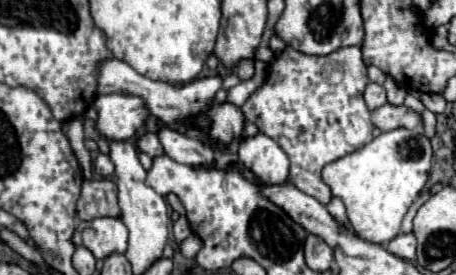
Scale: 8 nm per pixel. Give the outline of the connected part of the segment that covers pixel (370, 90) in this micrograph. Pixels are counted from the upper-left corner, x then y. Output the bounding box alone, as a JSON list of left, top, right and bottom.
[363,82,387,110]

